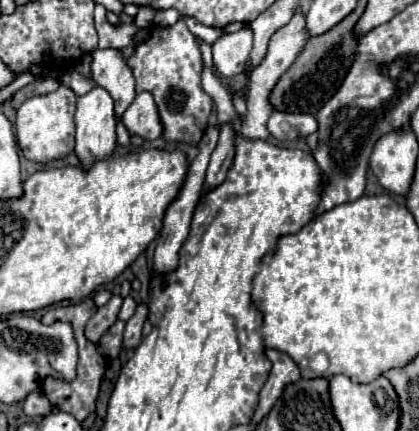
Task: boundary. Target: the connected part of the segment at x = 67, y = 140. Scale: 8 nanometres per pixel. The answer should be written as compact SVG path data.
M60 85L54 93L26 99L18 107L16 117L16 139L24 157L30 161L48 163L68 155L74 149L74 111L76 95L64 85Z

